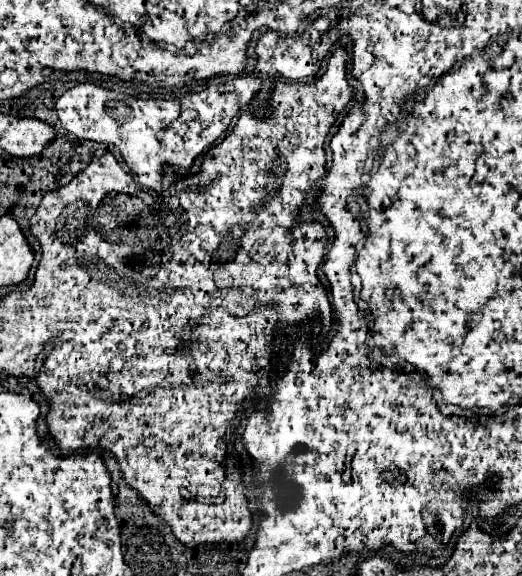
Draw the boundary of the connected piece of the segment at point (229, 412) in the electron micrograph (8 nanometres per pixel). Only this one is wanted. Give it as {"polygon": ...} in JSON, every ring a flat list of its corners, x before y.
{"polygon":[[338,47,338,49,334,49,334,53,332,53,330,59,332,59,332,61,330,61,330,65,328,65,328,71,326,71,316,83,306,85,306,83,300,83,300,81,278,81,278,83,274,85,274,93,272,93,272,109,274,109,274,111,272,111,270,117,258,119,258,117,254,117,252,113,244,113,244,115,238,119,234,131,232,131,222,143,218,143,214,149,208,151,206,159,202,161,202,173,180,179,174,187,170,187,170,189,164,191,162,195,156,193,156,191,152,191,152,189,146,189,146,187,142,187,142,185,136,185,136,181,132,179,132,175,120,167,120,163,116,161,116,157,114,157,112,153,106,153,106,155,102,155,100,159,94,157,94,159,90,161,90,165,88,165,82,173,78,173,66,187,62,187,62,189,58,189,58,191,52,191,52,193,46,193,44,199,42,199,42,203,40,203,40,207,38,207,38,211,36,211,34,217,30,219,30,231,38,237,38,241,40,241,40,245,42,245,46,257,44,257,44,261,40,261,38,271,36,271,36,281,34,281,34,285,28,289,28,293,36,295,36,305,40,305,40,303,42,303,42,297,40,297,38,289,56,289,56,283,62,279,60,269,62,269,62,265,64,265,64,307,66,307,66,311,68,311,68,309,74,311,74,313,72,313,72,315,74,315,74,339,68,341,68,343,64,343,64,345,60,345,60,347,56,347,56,349,52,351,52,355,50,355,48,359,45,359,44,364,40,368,40,372,32,375,32,377,38,381,38,387,40,387,40,389,48,395,48,399,50,399,50,413,48,413,48,417,46,417,46,425,48,425,50,433,54,435,58,449,60,449,64,455,66,455,66,453,74,453,74,451,88,451,88,449,90,449,90,451,92,451,92,449,110,451,117,459,120,469,122,469,122,475,124,475,124,479,126,479,126,483,128,483,130,487,134,487,134,489,148,501,150,509,152,509,158,517,162,517,162,519,172,527,172,533,174,533,174,535,178,537,178,541,184,543,186,547,196,547,196,545,202,545,202,543,216,543,216,541,226,541,226,543,240,541,240,539,244,539,244,537,248,535,248,531,250,531,250,527,252,527,252,513,248,511,248,501,246,501,246,497,244,497,246,487,244,487,244,483,242,483,242,475,240,475,240,473,234,473,234,475,226,475,226,473,224,473,224,465,226,465,227,462,226,427,230,427,232,419,234,419,236,413,240,411,240,407,242,407,242,397,248,395,248,393,252,391,252,385,250,385,250,383,244,383,244,385,242,385,242,377,268,377,268,363,270,363,270,353,274,351,274,337,276,337,276,329,278,329,278,327,284,327,284,333,290,333,290,327,298,325,302,319,312,317,312,315,320,315,322,321,324,321,320,339,324,339,326,333,328,333,328,329,330,329,330,323,332,323,332,319,330,319,330,301,328,301,326,289,322,287,322,283,320,283,320,279,318,279,318,275,316,275,316,271,318,271,318,267,320,267,320,263,324,261,324,255,326,255,326,231,324,231,324,227,322,227,320,223,310,221,310,219,304,219,304,217,302,217,302,209,300,209,300,207,304,207,306,191,310,191,312,185,318,183,318,179,327,174,324,141,326,141,326,137,328,137,330,127,336,123,338,113,350,103,352,93,354,93,352,87,350,87,348,81,346,81,346,59,348,59,346,51,344,51,342,47]]}

